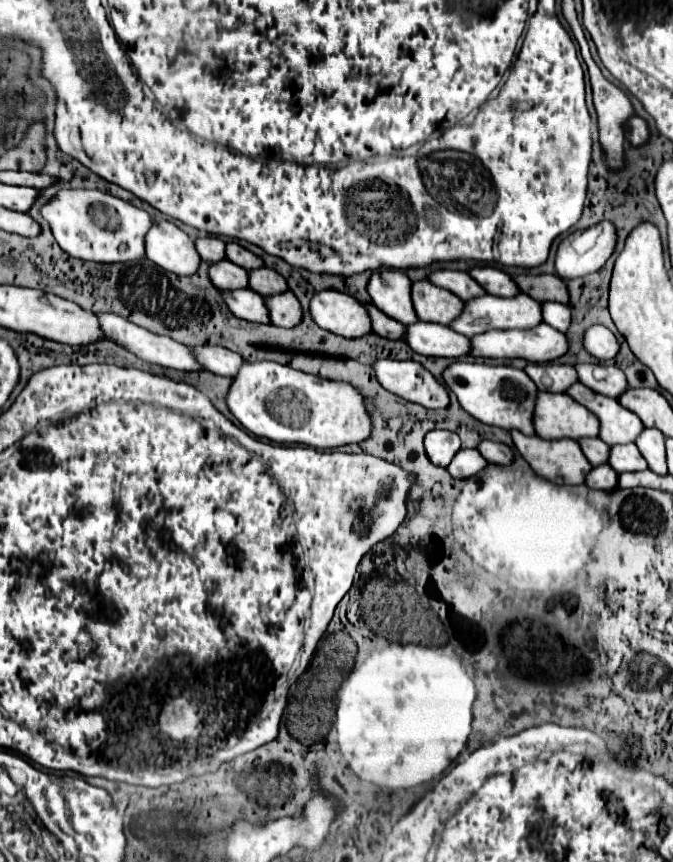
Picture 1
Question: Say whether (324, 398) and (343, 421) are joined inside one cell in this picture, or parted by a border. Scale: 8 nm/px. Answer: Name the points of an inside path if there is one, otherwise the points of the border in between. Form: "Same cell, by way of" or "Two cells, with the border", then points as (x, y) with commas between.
Same cell, by way of (342, 416)

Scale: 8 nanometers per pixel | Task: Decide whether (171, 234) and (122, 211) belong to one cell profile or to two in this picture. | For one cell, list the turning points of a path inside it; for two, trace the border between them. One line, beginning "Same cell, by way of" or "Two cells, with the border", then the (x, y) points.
Two cells, with the border (145, 257), (145, 239), (148, 230), (151, 229), (151, 227), (157, 222), (157, 220)

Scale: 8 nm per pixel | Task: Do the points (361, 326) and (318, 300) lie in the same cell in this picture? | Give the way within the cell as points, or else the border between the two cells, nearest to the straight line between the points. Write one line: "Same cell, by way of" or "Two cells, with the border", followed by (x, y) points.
Same cell, by way of (317, 305)

